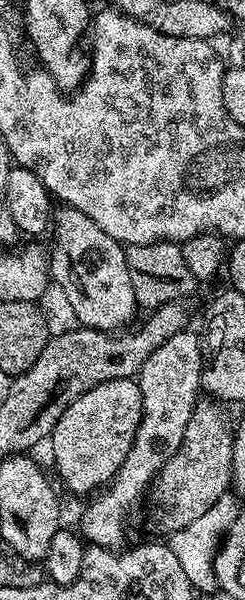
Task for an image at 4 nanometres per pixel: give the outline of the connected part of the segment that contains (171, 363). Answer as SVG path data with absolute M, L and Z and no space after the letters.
M187 328L176 332L176 336L168 336L168 340L164 340L164 344L160 344L160 348L156 348L148 360L144 360L136 375L142 397L140 428L118 475L82 514L80 534L87 543L111 548L127 545L126 506L134 506L141 498L143 501L147 497L154 475L160 472L160 468L164 468L164 464L178 451L184 440L188 420L200 401L202 390L202 344L199 335L192 331Z

